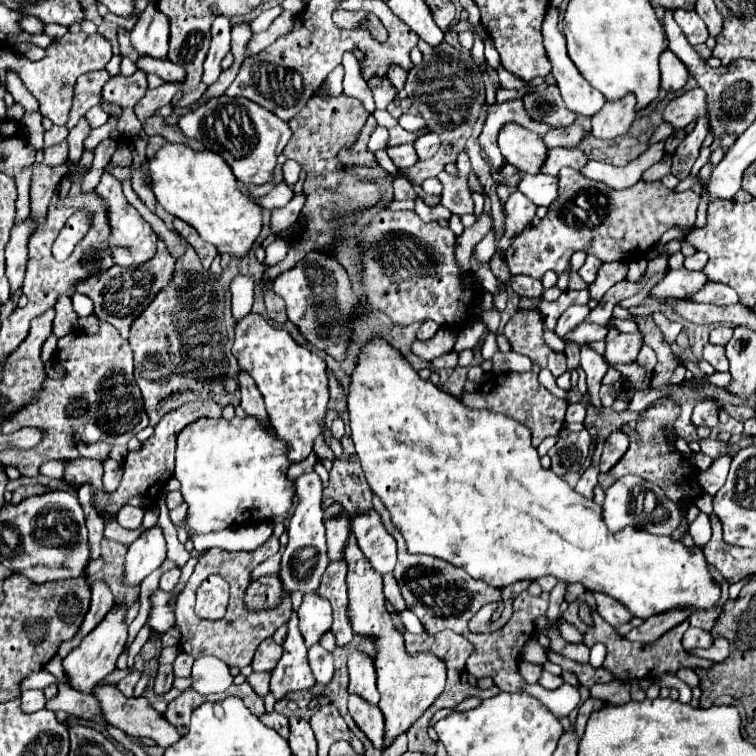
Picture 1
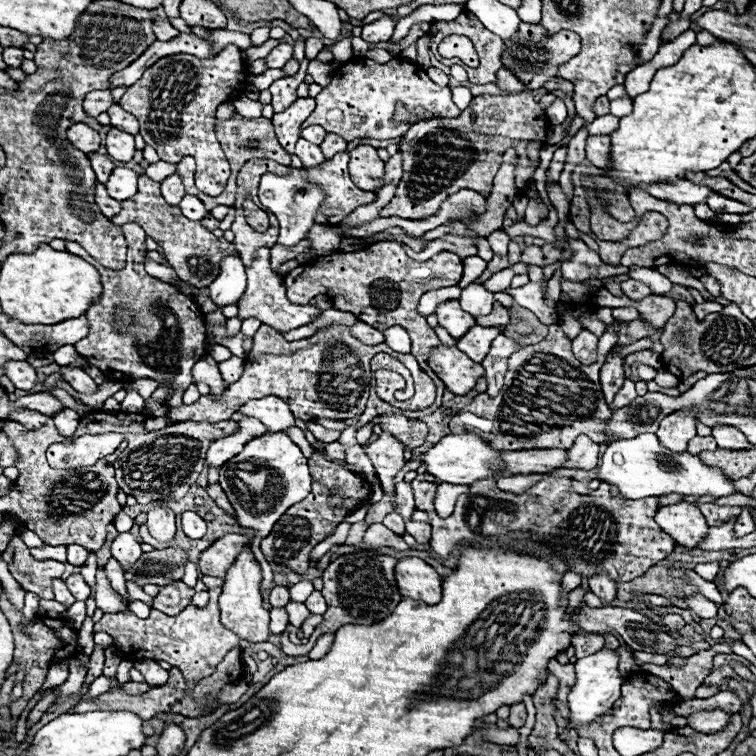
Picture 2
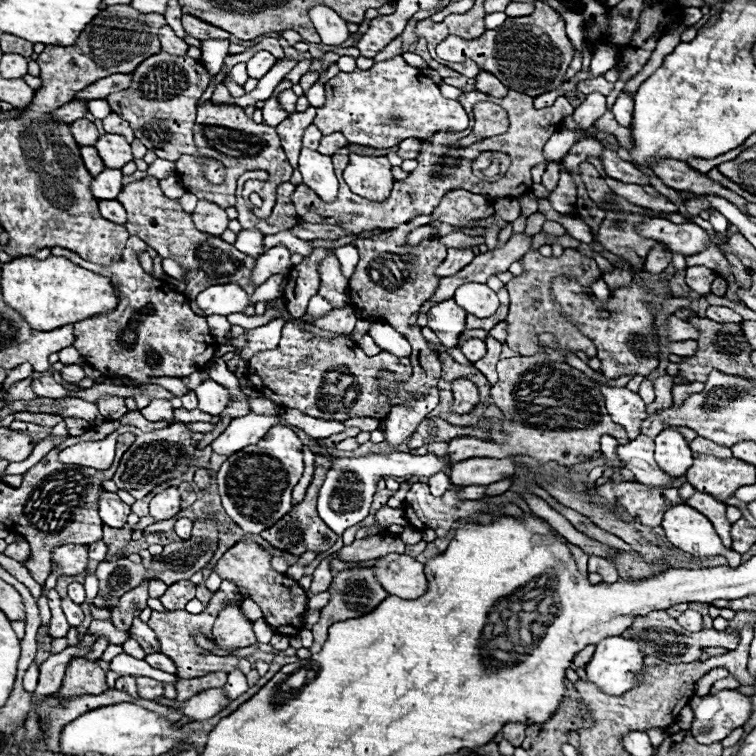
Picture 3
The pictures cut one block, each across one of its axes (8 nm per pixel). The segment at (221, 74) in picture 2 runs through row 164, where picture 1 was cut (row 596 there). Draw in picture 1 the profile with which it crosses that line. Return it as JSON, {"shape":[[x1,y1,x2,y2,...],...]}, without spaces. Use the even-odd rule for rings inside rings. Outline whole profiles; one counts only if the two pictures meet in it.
{"shape":[[208,576,196,590,196,614,206,620,220,620,228,608,228,588,222,576]]}

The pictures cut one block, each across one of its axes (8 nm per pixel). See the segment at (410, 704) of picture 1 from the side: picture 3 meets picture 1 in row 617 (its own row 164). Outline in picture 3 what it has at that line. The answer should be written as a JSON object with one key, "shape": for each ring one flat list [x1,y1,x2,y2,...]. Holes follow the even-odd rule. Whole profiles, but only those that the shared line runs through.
{"shape":[[350,154,350,162,344,170,344,180,350,190,368,200,386,200,390,196,394,178,386,156,360,156]]}

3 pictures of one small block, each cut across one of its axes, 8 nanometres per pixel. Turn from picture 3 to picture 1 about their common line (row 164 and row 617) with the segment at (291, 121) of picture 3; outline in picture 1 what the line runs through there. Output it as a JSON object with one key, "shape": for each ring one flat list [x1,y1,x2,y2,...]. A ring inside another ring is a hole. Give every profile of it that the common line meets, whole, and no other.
{"shape":[[292,612,288,622,288,638,284,642,284,654,270,676,270,692,276,702,286,698,290,692,310,690,314,686,314,676,306,656,308,648,302,642,302,634,298,630,298,616]]}

